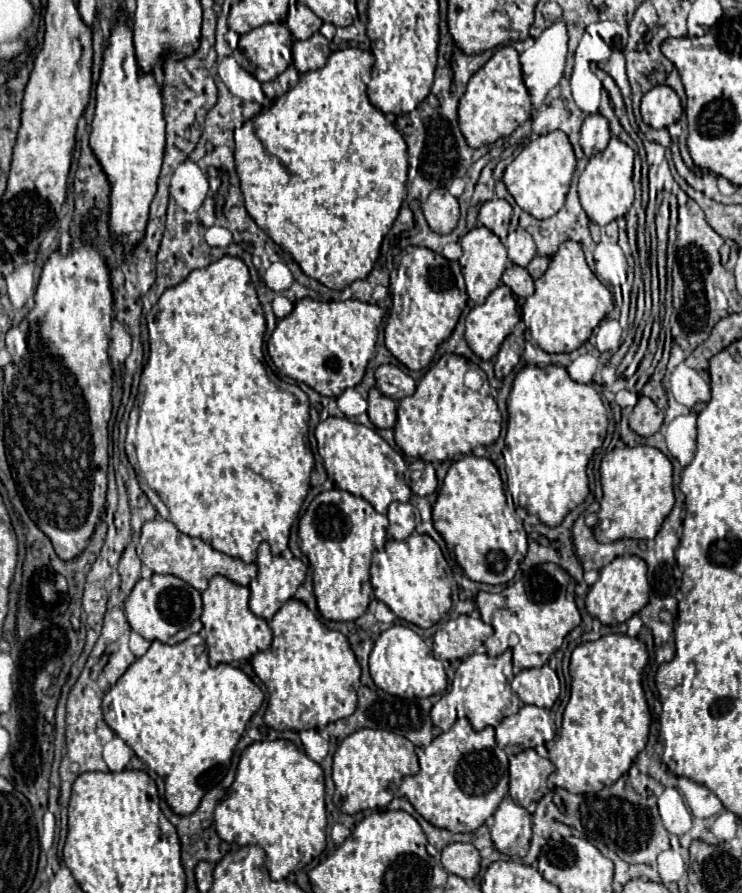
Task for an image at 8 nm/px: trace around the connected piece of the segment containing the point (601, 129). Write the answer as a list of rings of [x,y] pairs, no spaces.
[[[592,114],[584,120],[582,124],[582,138],[580,138],[580,146],[586,154],[586,158],[592,158],[596,152],[602,152],[608,146],[610,140],[610,130],[608,130],[608,122],[604,116],[600,114]]]

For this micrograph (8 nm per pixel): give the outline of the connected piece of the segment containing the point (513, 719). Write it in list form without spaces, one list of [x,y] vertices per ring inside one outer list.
[[[522,706],[518,714],[506,716],[496,728],[496,744],[500,748],[535,748],[555,736],[555,722],[550,710],[538,706]]]

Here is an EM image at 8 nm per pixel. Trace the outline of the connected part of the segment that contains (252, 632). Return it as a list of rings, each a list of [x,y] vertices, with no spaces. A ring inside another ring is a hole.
[[[214,576],[208,588],[202,592],[202,624],[204,624],[204,638],[208,644],[210,666],[218,664],[232,664],[240,660],[252,658],[256,652],[264,652],[270,648],[272,630],[264,618],[258,618],[248,608],[250,590],[246,586],[238,586],[224,576]]]

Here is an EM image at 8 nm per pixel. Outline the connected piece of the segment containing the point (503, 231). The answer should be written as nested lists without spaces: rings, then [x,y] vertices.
[[[492,198],[492,200],[484,202],[480,208],[480,214],[478,214],[480,224],[486,226],[488,230],[492,230],[502,240],[506,240],[506,236],[508,236],[510,218],[512,218],[512,206],[502,198]]]

